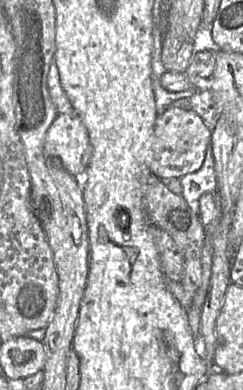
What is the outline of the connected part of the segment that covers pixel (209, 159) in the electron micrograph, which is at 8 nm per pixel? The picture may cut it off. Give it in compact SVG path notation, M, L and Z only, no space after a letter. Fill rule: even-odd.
M211 142L207 145L202 166L197 171L180 177L180 182L182 185L181 196L191 210L199 216L200 197L205 193L215 193L217 191L215 163Z

